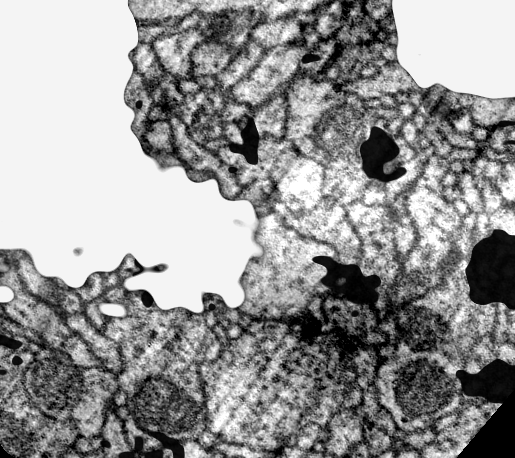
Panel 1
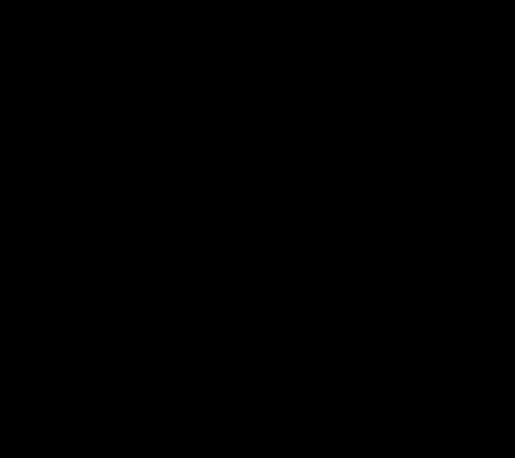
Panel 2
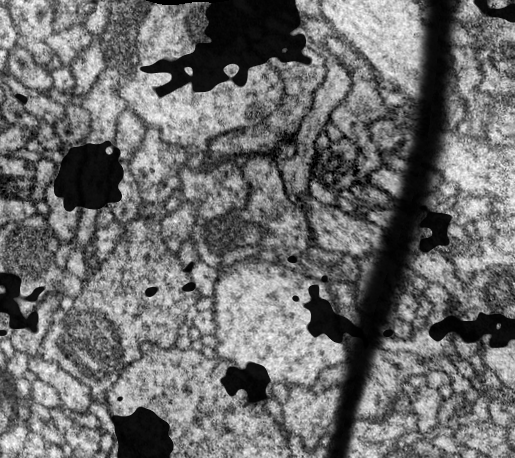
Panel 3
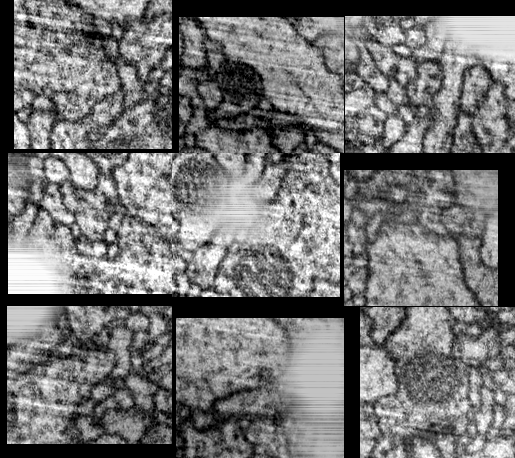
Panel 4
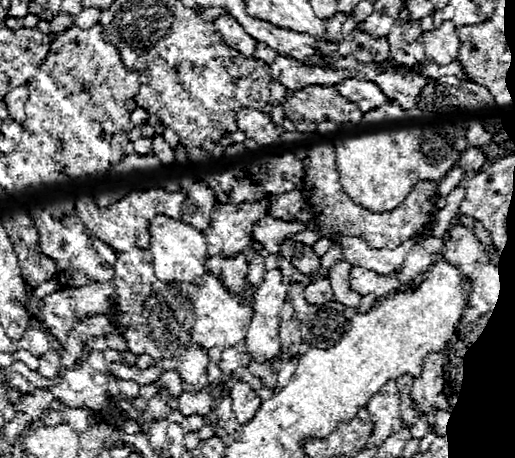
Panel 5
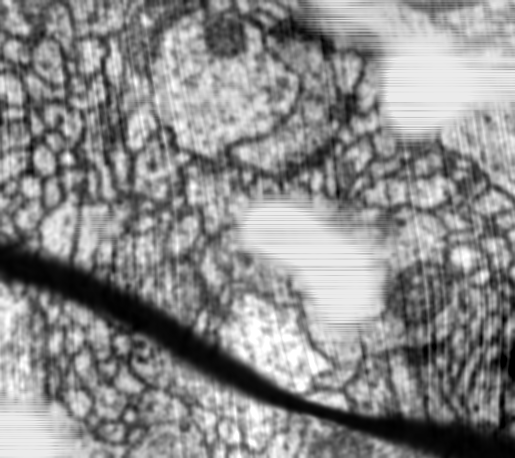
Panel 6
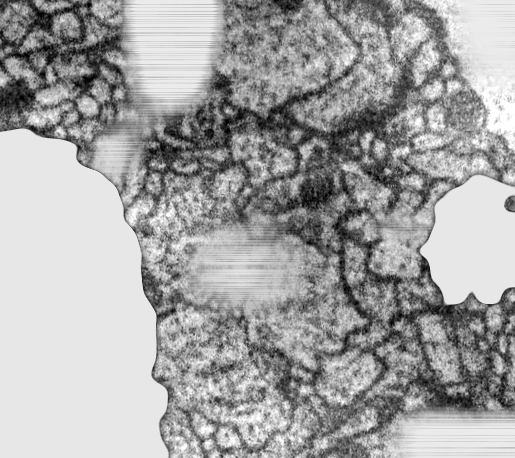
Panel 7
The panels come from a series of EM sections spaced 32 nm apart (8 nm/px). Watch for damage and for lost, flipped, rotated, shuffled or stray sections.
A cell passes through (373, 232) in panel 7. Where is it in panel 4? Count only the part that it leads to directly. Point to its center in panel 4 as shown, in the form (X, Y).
(461, 221)

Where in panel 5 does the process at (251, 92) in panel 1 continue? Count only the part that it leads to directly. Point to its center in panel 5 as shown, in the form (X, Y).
(262, 343)

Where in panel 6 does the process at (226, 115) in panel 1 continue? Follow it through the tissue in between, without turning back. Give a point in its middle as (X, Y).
(370, 215)

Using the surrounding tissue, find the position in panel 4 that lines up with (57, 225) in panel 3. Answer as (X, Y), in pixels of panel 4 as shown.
(228, 159)

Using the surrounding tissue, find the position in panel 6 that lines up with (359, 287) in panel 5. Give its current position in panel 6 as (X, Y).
(374, 101)

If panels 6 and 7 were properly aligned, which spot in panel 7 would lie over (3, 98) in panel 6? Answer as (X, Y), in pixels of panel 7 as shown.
(59, 34)

